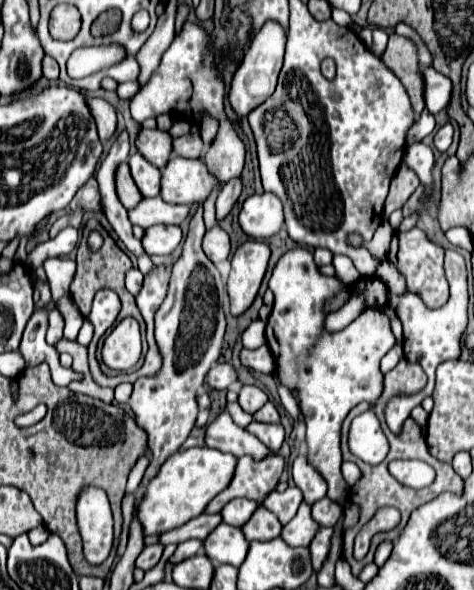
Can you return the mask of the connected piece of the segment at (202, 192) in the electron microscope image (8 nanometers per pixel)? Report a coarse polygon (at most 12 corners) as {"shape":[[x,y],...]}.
{"shape":[[173,157],[161,169],[161,199],[193,205],[213,189],[201,159]]}

